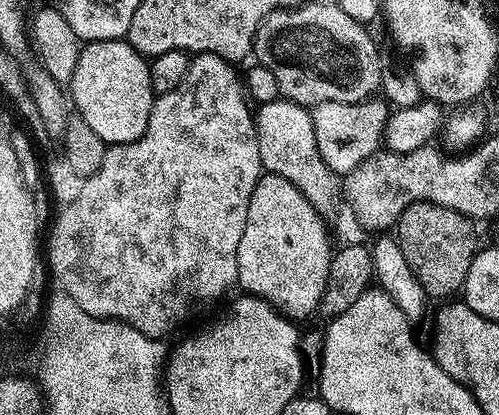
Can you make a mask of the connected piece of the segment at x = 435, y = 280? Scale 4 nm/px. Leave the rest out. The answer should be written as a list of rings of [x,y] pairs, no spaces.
[[[414,202],[408,208],[404,208],[404,212],[399,216],[396,223],[396,237],[404,252],[404,260],[408,260],[408,268],[416,272],[416,280],[420,280],[420,288],[424,288],[424,292],[431,299],[446,300],[461,291],[464,280],[468,276],[468,268],[472,268],[472,260],[479,253],[474,226],[475,223],[460,212],[431,202]]]

